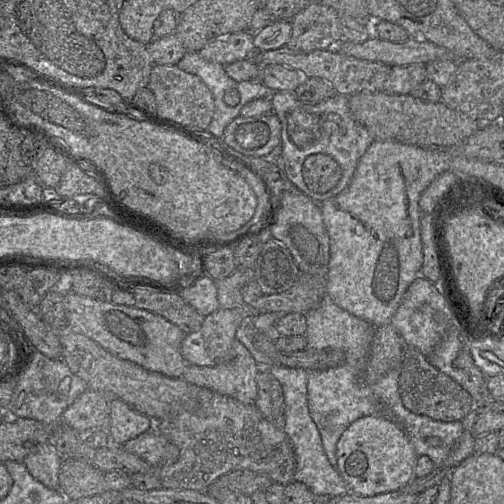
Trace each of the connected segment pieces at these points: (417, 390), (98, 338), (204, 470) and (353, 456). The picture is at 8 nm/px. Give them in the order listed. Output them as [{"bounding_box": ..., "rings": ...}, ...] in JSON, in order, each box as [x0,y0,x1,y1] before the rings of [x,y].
[{"bounding_box":[398,346,474,422],"rings":[[[405,346],[398,382],[403,405],[415,414],[444,422],[462,421],[474,408],[472,396],[459,383],[430,364],[427,357],[414,347]]]},{"bounding_box":[64,292,189,378],"rings":[[[67,292],[64,296],[67,325],[92,339],[115,357],[138,364],[146,370],[172,378],[181,378],[189,365],[180,348],[185,333],[164,317],[150,311],[103,302],[96,298]]]},{"bounding_box":[154,388,296,491],"rings":[[[204,388],[201,391],[201,404],[196,411],[183,412],[173,418],[154,422],[156,429],[179,449],[179,457],[175,463],[155,469],[161,488],[205,491],[219,477],[237,470],[264,474],[273,483],[284,486],[294,481],[296,459],[287,434],[273,421],[265,418],[254,404],[244,404],[233,397]]]},{"bounding_box":[336,415,419,497],"rings":[[[379,415],[357,419],[343,432],[336,448],[337,470],[350,493],[370,497],[404,488],[415,477],[419,455],[403,426]]]}]

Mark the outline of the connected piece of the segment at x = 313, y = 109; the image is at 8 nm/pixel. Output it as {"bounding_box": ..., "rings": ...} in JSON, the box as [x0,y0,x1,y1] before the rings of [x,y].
{"bounding_box":[269,92,373,203],"rings":[[[273,92],[269,97],[274,113],[281,123],[282,169],[293,186],[316,203],[332,198],[350,183],[357,164],[373,142],[368,130],[358,123],[349,110],[349,96],[334,93],[333,96],[316,104],[299,101],[294,92]]]}

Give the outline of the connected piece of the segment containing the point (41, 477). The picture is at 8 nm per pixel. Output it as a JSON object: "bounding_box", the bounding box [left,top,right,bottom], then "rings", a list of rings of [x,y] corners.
{"bounding_box":[23,441,61,490],"rings":[[[53,441],[38,444],[23,460],[28,472],[51,490],[59,490],[58,473],[61,467]]]}

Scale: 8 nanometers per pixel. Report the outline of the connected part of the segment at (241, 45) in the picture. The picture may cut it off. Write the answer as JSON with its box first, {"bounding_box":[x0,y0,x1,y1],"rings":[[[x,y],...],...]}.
{"bounding_box":[197,31,256,65],"rings":[[[242,31],[214,39],[197,53],[207,61],[228,65],[252,58],[256,49],[253,34],[249,31]]]}

